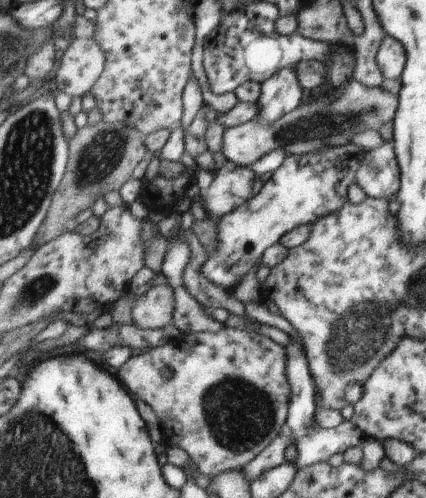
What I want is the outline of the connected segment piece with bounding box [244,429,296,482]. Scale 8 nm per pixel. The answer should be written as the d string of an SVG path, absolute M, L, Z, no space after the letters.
M287 429L274 440L271 446L268 447L262 455L244 468L249 479L254 482L268 471L285 463L288 460L288 458L286 458L286 452L288 452L288 448L292 445L296 446L295 436L292 430Z

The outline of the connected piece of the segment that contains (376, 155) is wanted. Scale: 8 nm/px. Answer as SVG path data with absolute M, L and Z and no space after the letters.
M392 142L363 154L357 185L375 199L389 199L400 188L399 167Z

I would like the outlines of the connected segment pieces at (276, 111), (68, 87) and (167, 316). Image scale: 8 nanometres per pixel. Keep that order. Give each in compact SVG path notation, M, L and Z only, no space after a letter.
M298 65L280 69L276 76L262 83L263 95L258 102L261 104L261 116L258 119L265 123L273 123L286 116L310 96L300 80Z
M95 37L75 38L67 50L61 54L60 65L55 72L57 85L64 93L72 96L86 96L107 70L107 52Z
M170 284L156 285L136 301L135 324L145 329L161 329L175 322L177 290Z

